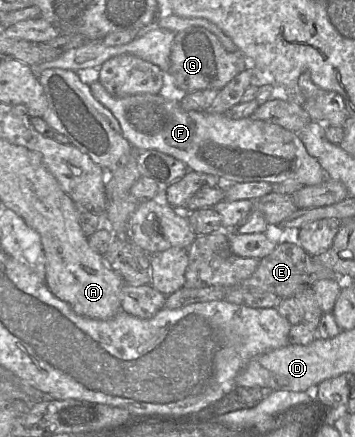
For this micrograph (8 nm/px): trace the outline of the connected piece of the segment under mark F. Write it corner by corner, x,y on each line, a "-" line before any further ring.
100,81
89,84
95,99
107,108
117,119
124,138
137,151
158,150
182,161
188,171
196,171
219,177
222,183
269,182
271,184
285,181
297,181
303,187
323,183
326,172
318,160
310,156
297,135
277,124
256,120
251,117
233,119
228,113
217,114
207,111
186,111
179,101
170,101
160,94
136,94
122,98
110,95

